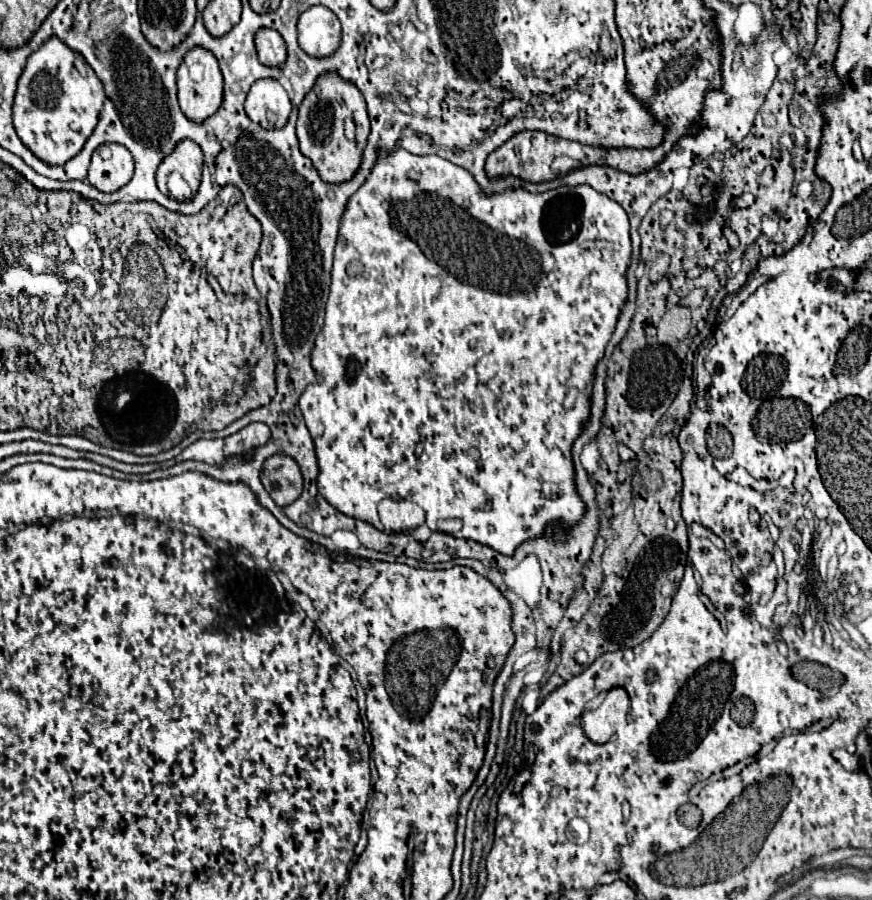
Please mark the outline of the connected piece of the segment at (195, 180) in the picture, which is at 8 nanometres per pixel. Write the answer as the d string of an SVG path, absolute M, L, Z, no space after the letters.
M182 140L176 146L176 150L168 158L164 158L164 162L158 166L156 184L158 184L160 192L168 196L170 192L168 192L166 180L172 172L180 172L184 176L184 180L190 184L192 192L196 194L196 190L200 186L200 178L202 178L202 164L204 164L204 158L202 158L200 146L196 146L192 140Z

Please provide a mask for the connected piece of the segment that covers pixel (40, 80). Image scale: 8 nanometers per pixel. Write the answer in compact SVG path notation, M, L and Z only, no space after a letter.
M54 36L28 58L18 80L14 98L16 134L42 162L48 166L62 166L74 158L92 136L104 98L104 86L88 62Z

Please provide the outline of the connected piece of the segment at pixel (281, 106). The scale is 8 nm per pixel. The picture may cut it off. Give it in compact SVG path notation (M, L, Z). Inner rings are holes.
M256 80L246 98L246 114L266 130L286 126L290 116L290 98L278 80Z

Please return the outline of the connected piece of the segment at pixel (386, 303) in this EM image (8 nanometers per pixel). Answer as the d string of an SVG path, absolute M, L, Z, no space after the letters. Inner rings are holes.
M394 150L392 154L388 154L386 158L378 160L376 166L372 168L370 178L360 186L360 190L348 200L346 212L342 216L340 222L340 234L338 234L338 242L336 242L336 252L334 252L334 268L332 268L332 284L330 284L330 298L328 298L328 306L326 306L326 318L324 318L324 328L316 338L316 346L312 352L312 368L316 372L316 380L312 384L306 386L304 394L300 396L300 410L304 414L306 426L312 434L312 440L316 444L316 456L318 456L318 466L320 466L320 474L318 474L318 490L320 494L340 512L344 512L346 516L370 522L372 526L380 528L380 520L378 520L378 512L376 512L376 504L390 496L390 498L404 498L404 500L414 500L418 502L424 512L426 512L426 524L432 532L446 532L450 536L456 538L456 534L462 534L462 538L468 540L476 540L480 544L486 544L490 548L494 548L500 554L512 556L516 546L520 546L524 540L540 536L544 532L544 526L552 520L560 520L566 524L574 524L576 520L582 518L584 514L584 504L578 498L576 490L574 490L574 466L572 466L572 456L570 456L570 448L572 442L576 440L576 436L582 430L582 424L586 422L588 414L590 414L590 392L592 392L592 374L594 374L594 366L596 362L602 358L604 348L614 332L620 308L626 300L626 268L630 264L630 224L628 224L628 216L624 212L624 208L610 200L604 194L598 194L596 190L592 190L590 186L562 186L556 190L548 190L542 194L530 194L526 190L508 190L502 194L494 194L494 196L484 196L480 192L480 186L474 182L474 178L460 166L440 158L440 156L414 156L406 150Z

